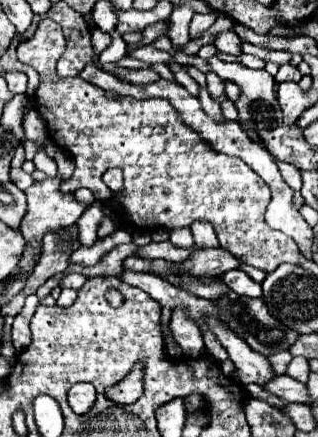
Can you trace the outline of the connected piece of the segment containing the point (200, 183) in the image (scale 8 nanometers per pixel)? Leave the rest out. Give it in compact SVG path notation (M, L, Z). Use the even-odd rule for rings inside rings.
M43 20L35 36L21 42L17 56L21 62L33 66L39 72L41 84L35 92L35 108L47 124L49 140L53 140L63 152L67 152L75 162L73 176L61 184L63 192L75 192L77 188L89 188L97 202L105 204L115 200L123 208L125 220L129 220L139 230L155 228L183 228L191 226L195 220L209 220L215 226L217 238L223 250L237 254L245 264L255 266L263 272L273 272L279 264L299 264L301 252L293 238L273 230L265 222L265 208L271 200L269 186L261 182L257 174L241 160L213 150L195 130L185 126L173 106L165 100L133 100L133 98L109 98L101 88L85 82L83 78L59 78L55 64L65 50L65 38L61 28L53 20ZM111 168L121 168L125 176L125 188L121 196L115 196L105 184L103 174Z

